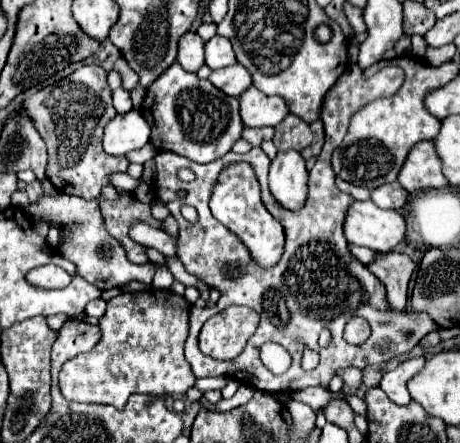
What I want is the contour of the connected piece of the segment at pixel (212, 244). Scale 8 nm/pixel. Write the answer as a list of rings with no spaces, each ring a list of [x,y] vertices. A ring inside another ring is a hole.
[[[351,65],[335,87],[327,93],[325,103],[323,103],[323,113],[321,119],[325,123],[325,145],[321,155],[317,157],[315,167],[309,171],[309,195],[299,211],[289,211],[281,207],[267,185],[268,174],[271,161],[269,157],[261,151],[261,147],[253,147],[245,155],[237,155],[229,151],[221,159],[215,159],[211,163],[195,163],[189,161],[181,155],[175,155],[171,151],[159,151],[155,155],[157,163],[157,175],[153,183],[153,193],[155,197],[169,209],[169,213],[179,221],[181,233],[177,239],[177,257],[183,263],[185,271],[201,279],[205,285],[219,289],[221,297],[215,307],[196,307],[189,309],[189,332],[187,343],[185,343],[185,357],[191,363],[191,369],[195,377],[213,377],[213,375],[227,375],[247,387],[255,387],[267,393],[291,393],[305,389],[309,385],[319,385],[319,387],[329,387],[329,381],[335,377],[339,369],[347,367],[359,367],[365,369],[369,365],[379,365],[389,359],[395,359],[397,355],[409,353],[427,333],[437,329],[435,321],[427,313],[397,313],[389,311],[385,305],[385,287],[379,283],[379,279],[363,265],[359,263],[351,251],[347,249],[347,239],[343,235],[343,219],[347,207],[355,201],[351,195],[341,193],[335,187],[335,173],[331,169],[331,155],[335,147],[343,141],[351,115],[355,111],[363,109],[367,103],[381,99],[381,97],[391,97],[399,87],[403,85],[403,69],[401,67],[383,67],[379,73],[375,73],[371,79],[363,77],[363,71],[359,65]],[[235,161],[247,161],[255,167],[255,173],[261,181],[261,191],[263,191],[263,203],[269,209],[269,213],[283,223],[285,227],[285,269],[261,269],[253,259],[247,247],[241,243],[241,239],[227,231],[217,219],[211,215],[209,209],[209,195],[215,185],[215,179],[219,171]],[[181,167],[189,167],[195,171],[197,179],[191,183],[183,183],[177,179],[177,171]],[[185,189],[185,197],[177,197],[177,191]],[[181,205],[193,205],[199,211],[199,223],[189,225],[183,215],[181,215]],[[231,305],[247,305],[261,315],[261,323],[257,333],[249,339],[245,351],[235,357],[233,361],[215,361],[199,351],[197,337],[203,327],[203,323],[213,317],[215,313],[231,307]],[[355,315],[361,315],[369,321],[373,333],[371,339],[365,341],[363,345],[349,345],[343,341],[343,327],[347,321]],[[321,329],[331,331],[331,341],[327,347],[319,347],[319,333]],[[265,341],[273,341],[283,345],[291,357],[293,363],[283,375],[273,375],[259,359],[259,347]],[[305,347],[313,347],[319,351],[321,361],[315,371],[303,371],[301,369],[301,355]]]

